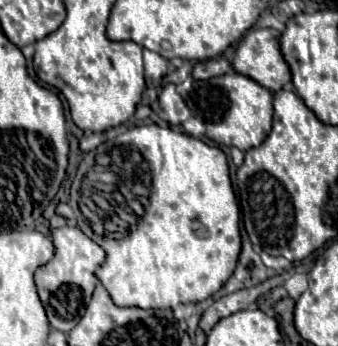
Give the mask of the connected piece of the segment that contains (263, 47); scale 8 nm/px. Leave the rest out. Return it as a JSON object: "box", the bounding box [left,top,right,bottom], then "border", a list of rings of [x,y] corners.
{"box":[234,29,292,91],"border":[[[250,29],[234,55],[234,69],[270,91],[280,91],[292,81],[290,67],[280,51],[278,29]]]}

